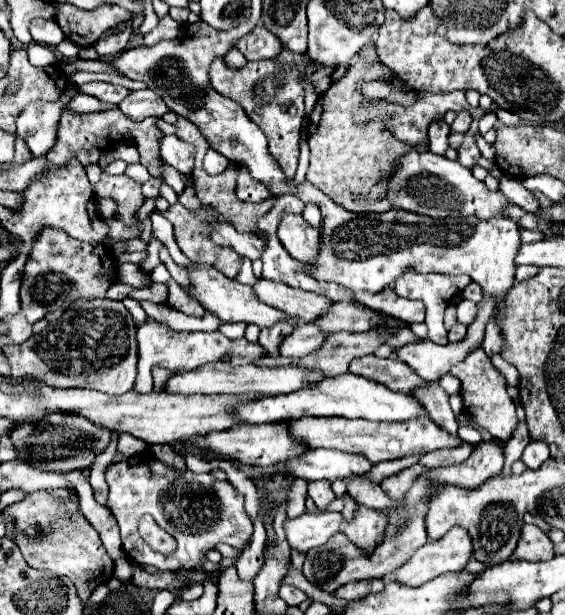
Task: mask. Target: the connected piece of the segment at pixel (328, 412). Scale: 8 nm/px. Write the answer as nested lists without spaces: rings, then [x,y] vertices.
[[[341,374],[329,380],[323,380],[317,386],[307,386],[291,394],[279,394],[273,398],[263,398],[255,400],[249,404],[243,404],[237,408],[237,414],[243,422],[251,424],[263,424],[263,422],[289,422],[289,420],[299,420],[303,416],[343,416],[343,418],[365,418],[365,420],[411,420],[417,416],[425,414],[425,408],[415,400],[411,394],[403,392],[393,392],[387,386],[367,380],[363,376],[355,374]]]

